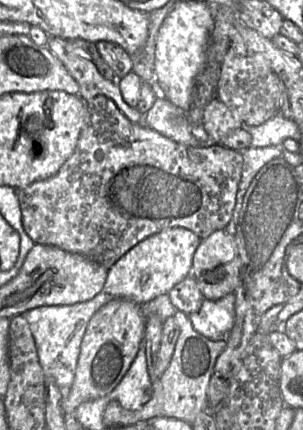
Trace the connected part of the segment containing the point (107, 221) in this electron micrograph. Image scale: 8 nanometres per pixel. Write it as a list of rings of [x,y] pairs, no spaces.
[[[103,95],[85,105],[85,123],[73,154],[54,176],[16,189],[24,230],[35,243],[82,255],[109,270],[139,242],[167,228],[186,228],[204,239],[227,226],[236,205],[242,152],[221,144],[193,147],[177,143],[143,123],[131,122]]]

